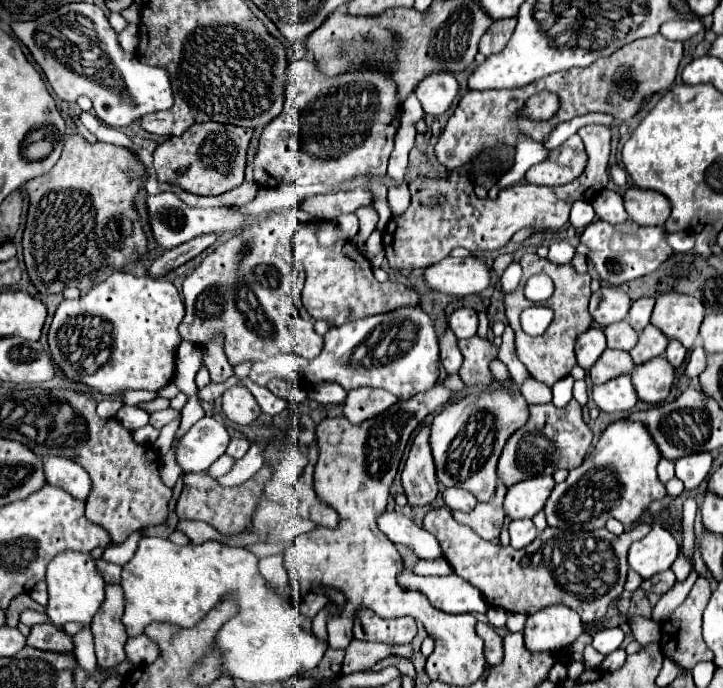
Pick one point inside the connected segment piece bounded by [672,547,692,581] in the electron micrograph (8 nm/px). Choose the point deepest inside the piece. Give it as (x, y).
(682, 566)

